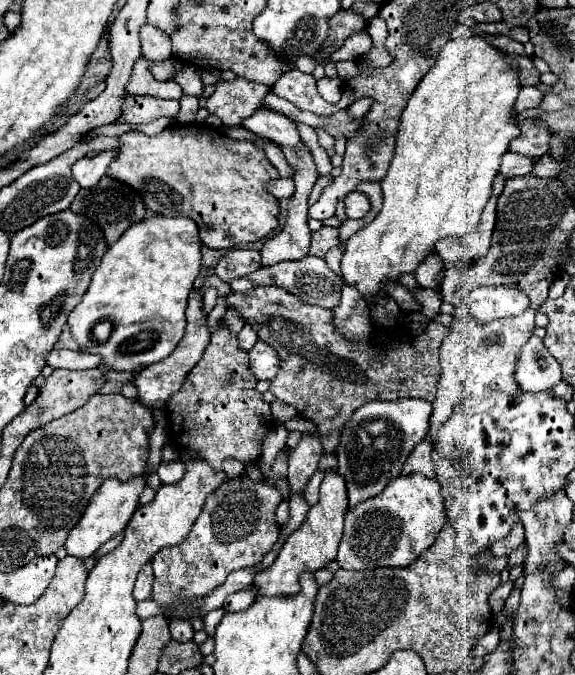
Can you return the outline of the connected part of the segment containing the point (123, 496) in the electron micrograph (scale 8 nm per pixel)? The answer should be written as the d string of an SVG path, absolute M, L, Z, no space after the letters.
M135 476L129 482L119 482L119 480L111 478L105 484L101 484L101 488L97 490L97 494L91 498L89 506L85 508L79 524L69 532L69 538L65 542L67 554L69 556L75 556L75 558L89 558L109 538L113 538L115 534L119 534L121 530L125 530L127 522L131 520L131 516L133 516L133 512L137 508L137 500L139 500L143 488L145 488L143 476Z

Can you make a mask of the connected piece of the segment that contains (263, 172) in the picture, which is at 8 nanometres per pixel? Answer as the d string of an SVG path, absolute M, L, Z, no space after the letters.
M199 124L183 128L165 128L157 136L145 136L143 132L127 132L119 138L119 156L115 162L111 162L107 176L139 190L145 206L155 214L193 218L199 224L201 242L207 248L229 250L247 242L257 242L269 236L279 226L279 200L267 192L267 184L279 178L279 174L255 142L231 140L223 132Z

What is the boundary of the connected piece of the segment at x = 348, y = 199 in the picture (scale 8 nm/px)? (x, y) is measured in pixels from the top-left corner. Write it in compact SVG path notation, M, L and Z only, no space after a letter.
M349 192L345 196L345 214L347 218L365 218L371 210L371 202L361 192Z

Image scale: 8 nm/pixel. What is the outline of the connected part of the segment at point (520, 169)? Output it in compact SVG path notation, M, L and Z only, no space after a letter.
M507 152L503 156L503 164L499 168L499 174L507 176L507 178L513 178L513 176L519 176L519 174L529 174L537 160L539 158L533 158L533 156L517 156L513 152Z

